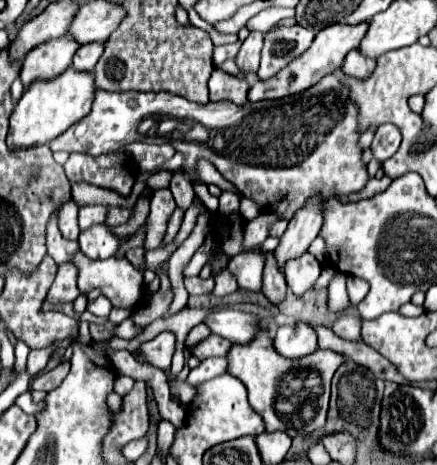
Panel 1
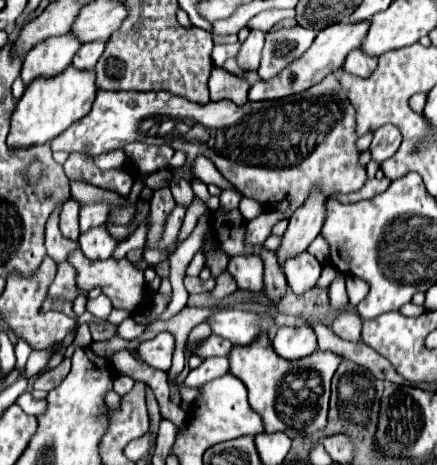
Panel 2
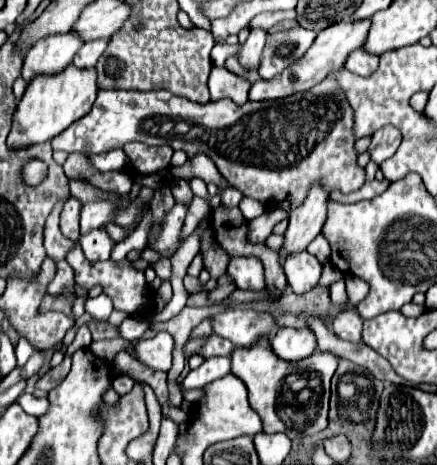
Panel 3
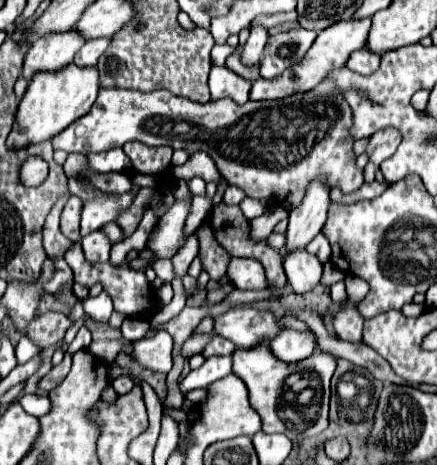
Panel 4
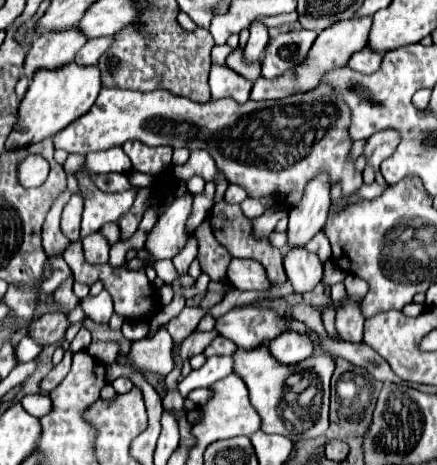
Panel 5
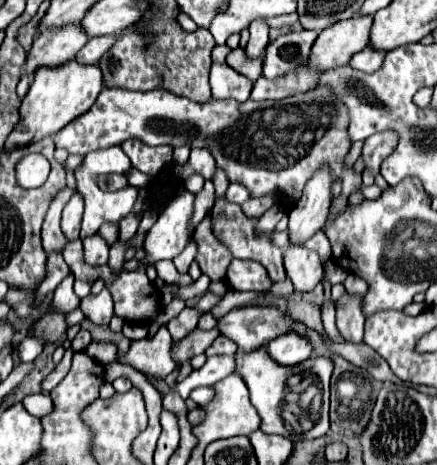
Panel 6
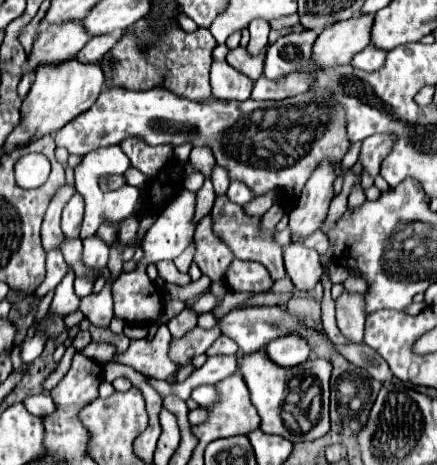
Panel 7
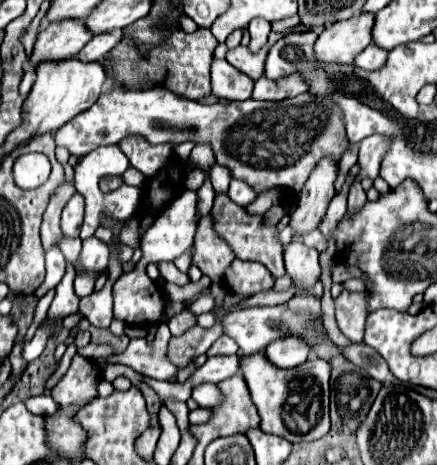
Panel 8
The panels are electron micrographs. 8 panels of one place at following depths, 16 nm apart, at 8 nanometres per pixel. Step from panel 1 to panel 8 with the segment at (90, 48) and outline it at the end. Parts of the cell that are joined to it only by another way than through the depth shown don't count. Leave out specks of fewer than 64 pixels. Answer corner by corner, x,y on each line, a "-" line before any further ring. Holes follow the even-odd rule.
118,34
92,36
92,40
78,52
78,60
82,60
82,62
98,62
116,46
116,42
118,42

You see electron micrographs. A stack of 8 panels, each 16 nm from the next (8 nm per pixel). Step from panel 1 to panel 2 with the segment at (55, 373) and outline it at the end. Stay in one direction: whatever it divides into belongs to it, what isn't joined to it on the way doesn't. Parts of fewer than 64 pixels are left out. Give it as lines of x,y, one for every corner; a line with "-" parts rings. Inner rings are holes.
65,358
58,366
48,370
44,376
38,376
34,382
34,390
46,390
50,392
52,388
60,386
60,382
66,378
71,368
71,359

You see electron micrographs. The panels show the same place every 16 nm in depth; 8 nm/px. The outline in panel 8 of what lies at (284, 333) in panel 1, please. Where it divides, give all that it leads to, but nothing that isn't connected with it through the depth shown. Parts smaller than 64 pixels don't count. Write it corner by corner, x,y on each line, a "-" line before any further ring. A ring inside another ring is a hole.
286,336
286,338
274,340
266,348
266,356
278,368
294,368
306,362
308,354
310,354
310,346
298,336

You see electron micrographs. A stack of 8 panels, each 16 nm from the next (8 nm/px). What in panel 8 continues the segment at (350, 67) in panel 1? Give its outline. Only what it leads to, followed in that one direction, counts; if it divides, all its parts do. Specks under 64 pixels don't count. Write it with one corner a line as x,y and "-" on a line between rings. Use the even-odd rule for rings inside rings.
370,44
368,48
364,48
364,50
354,58
352,66
362,68
362,70
370,70
370,72
372,72
372,70
378,70
378,68
384,64
386,56
388,56
386,50
378,48
376,44

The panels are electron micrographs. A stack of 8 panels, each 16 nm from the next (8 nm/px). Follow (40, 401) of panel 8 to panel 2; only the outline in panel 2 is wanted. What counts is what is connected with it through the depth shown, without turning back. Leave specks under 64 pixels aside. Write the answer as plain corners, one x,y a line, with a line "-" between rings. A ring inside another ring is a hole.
22,394
22,396
18,396
18,406
26,412
26,414
34,414
34,416
38,416
40,412
44,412
44,402
36,402
34,398
32,398
32,394

